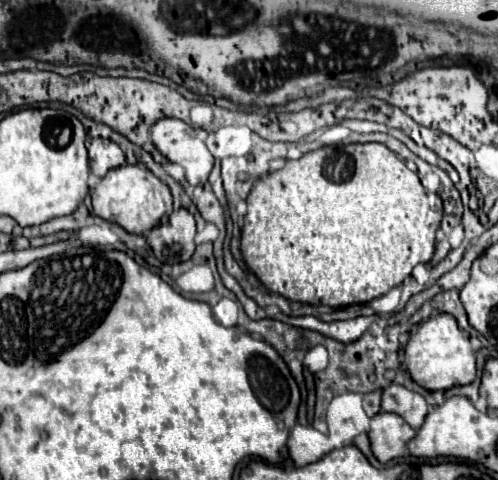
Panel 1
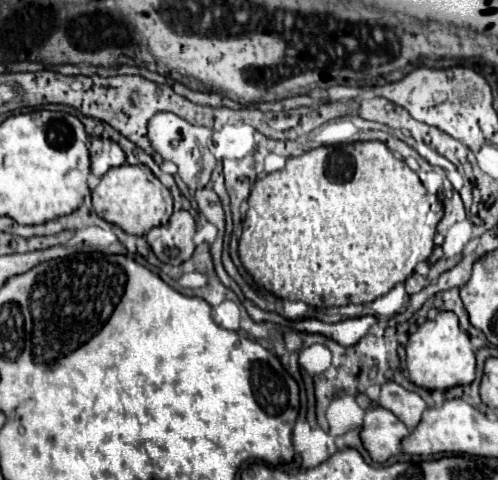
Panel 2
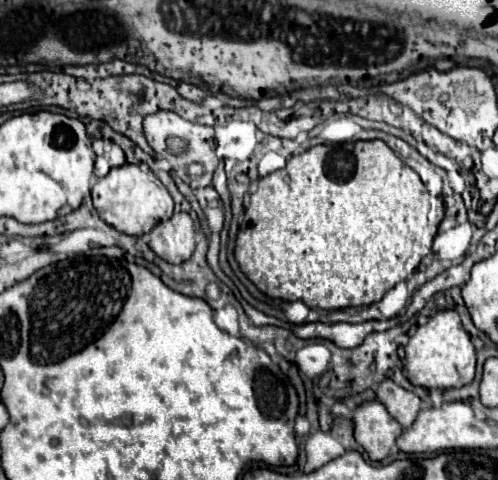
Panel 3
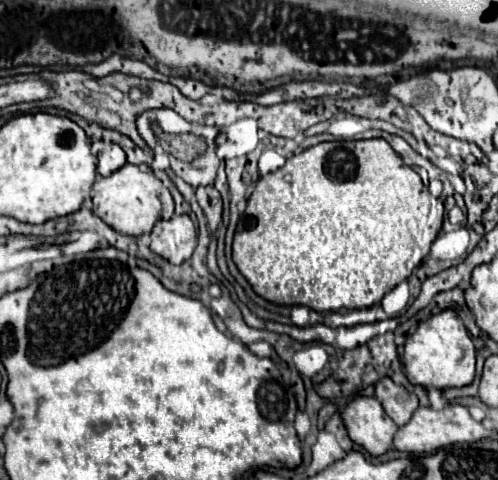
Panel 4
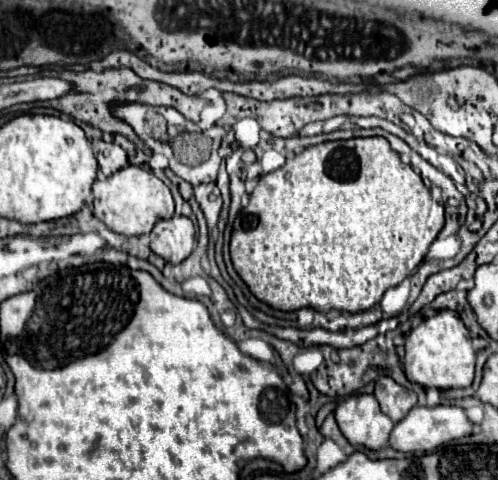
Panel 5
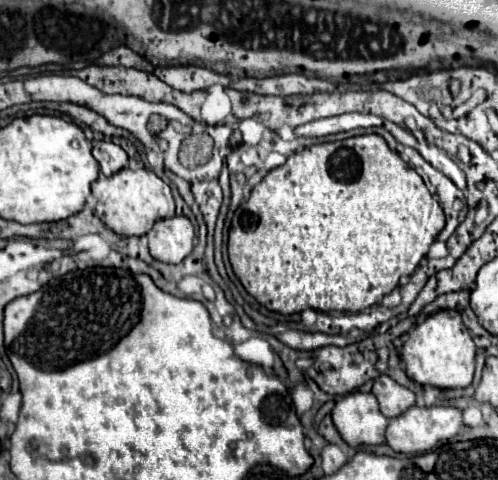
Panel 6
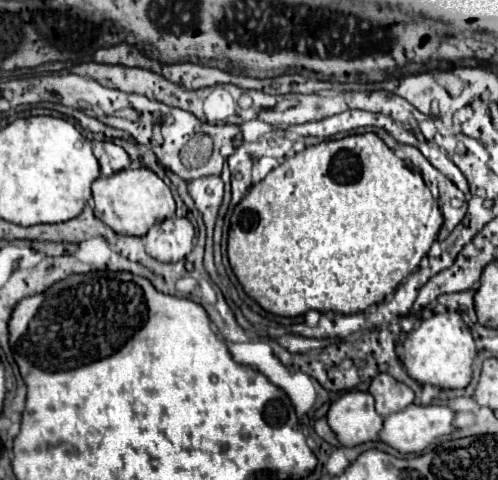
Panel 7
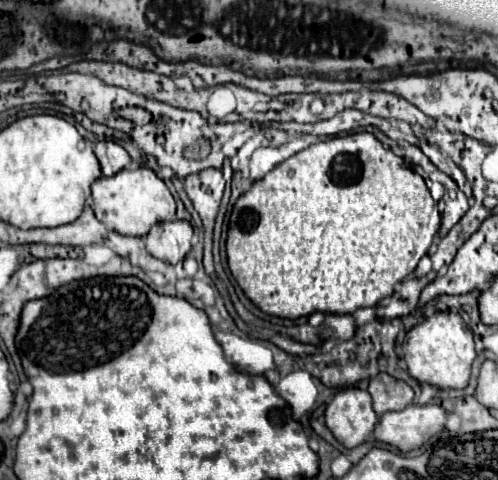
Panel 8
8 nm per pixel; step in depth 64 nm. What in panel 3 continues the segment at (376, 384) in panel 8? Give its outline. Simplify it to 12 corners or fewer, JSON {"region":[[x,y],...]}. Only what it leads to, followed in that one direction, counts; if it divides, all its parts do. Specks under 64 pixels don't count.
{"region":[[382,380],[376,400],[410,428],[420,398],[392,380]]}

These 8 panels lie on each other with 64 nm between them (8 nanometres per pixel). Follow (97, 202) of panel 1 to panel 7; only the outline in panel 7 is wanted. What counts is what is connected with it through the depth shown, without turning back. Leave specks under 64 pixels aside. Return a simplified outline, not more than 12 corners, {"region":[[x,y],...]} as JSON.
{"region":[[148,168],[100,176],[96,216],[144,236],[176,216],[170,188]]}

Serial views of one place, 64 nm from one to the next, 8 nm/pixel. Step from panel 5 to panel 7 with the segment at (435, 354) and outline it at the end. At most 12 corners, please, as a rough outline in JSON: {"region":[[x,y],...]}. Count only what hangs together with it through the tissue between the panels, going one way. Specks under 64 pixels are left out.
{"region":[[458,312],[408,332],[410,378],[466,388],[476,346]]}

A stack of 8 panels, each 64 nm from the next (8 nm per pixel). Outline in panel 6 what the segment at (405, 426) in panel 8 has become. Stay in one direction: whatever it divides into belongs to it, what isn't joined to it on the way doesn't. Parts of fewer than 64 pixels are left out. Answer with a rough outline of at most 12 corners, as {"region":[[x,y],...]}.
{"region":[[412,406],[388,420],[386,444],[428,452],[464,430],[452,406]]}

